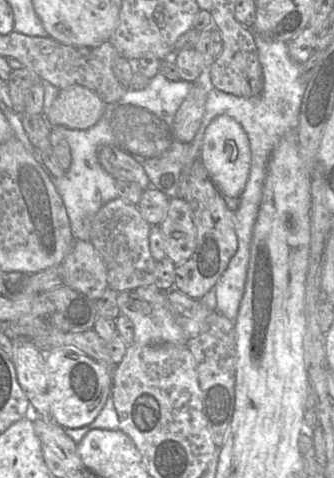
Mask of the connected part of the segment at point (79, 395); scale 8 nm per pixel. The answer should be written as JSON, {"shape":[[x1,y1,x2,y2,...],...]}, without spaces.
{"shape":[[74,346,56,348,46,354,51,417,66,428,81,428,95,420,111,396,111,371]]}

